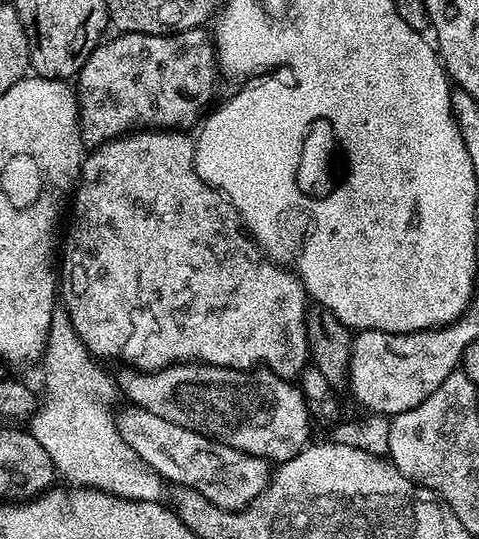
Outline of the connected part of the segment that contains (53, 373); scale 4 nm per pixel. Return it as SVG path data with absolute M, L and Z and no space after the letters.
M61 306L53 309L43 353L44 364L45 400L43 396L37 411L28 417L27 431L43 450L47 450L54 473L78 488L98 488L124 500L160 501L161 478L137 459L131 446L123 442L114 413L109 413L108 406L93 397L89 384L101 384L105 376L97 369L98 361L89 355L71 326L71 318Z

